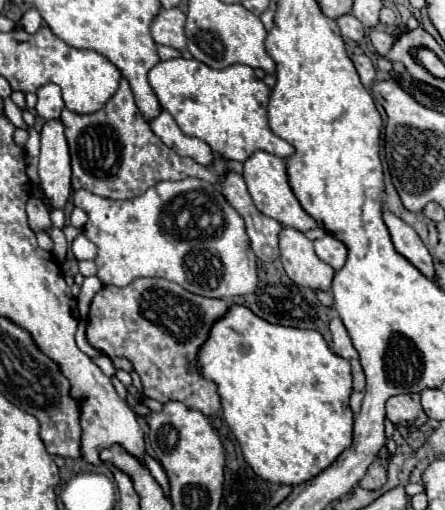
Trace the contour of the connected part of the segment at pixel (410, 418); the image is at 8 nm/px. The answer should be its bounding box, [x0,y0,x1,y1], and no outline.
[386,395,428,425]

